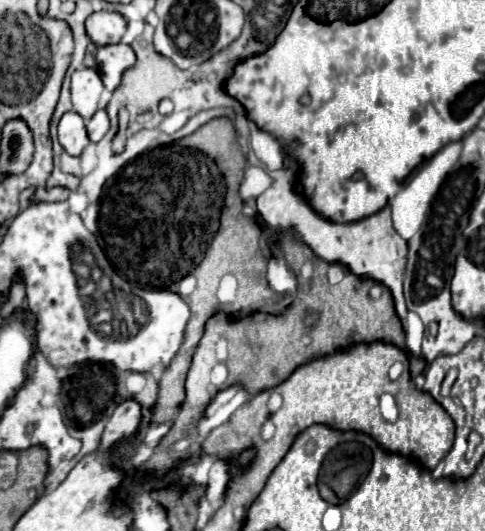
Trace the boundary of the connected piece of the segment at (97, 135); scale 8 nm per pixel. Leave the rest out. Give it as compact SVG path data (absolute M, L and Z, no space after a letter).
M100 108L88 122L86 122L86 130L88 130L88 136L92 142L98 142L110 128L110 118L108 118L108 112L106 108Z

